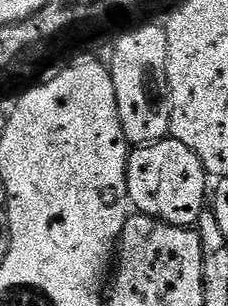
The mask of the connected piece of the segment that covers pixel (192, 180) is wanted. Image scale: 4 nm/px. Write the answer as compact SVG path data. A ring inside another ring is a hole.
M172 136L150 146L138 146L129 155L127 192L132 209L172 226L196 227L199 216L207 209L207 195L211 190L208 181L199 156Z

